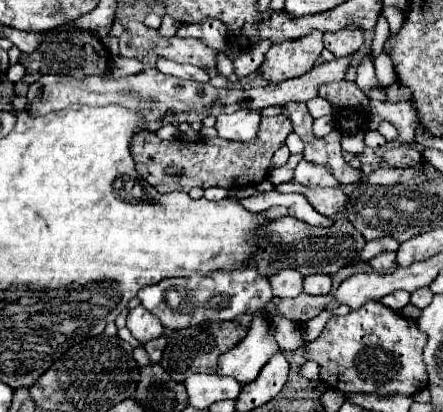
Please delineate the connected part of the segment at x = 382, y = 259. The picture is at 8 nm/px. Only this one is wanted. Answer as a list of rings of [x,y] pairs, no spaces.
[[[380,253],[370,259],[370,265],[378,273],[390,273],[396,267],[396,253]]]

